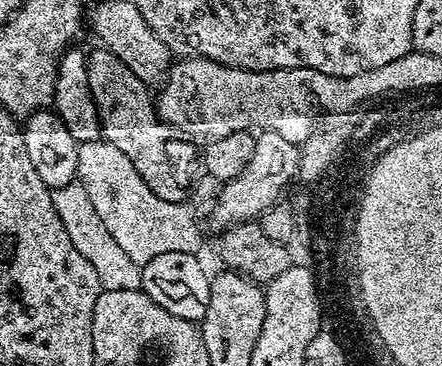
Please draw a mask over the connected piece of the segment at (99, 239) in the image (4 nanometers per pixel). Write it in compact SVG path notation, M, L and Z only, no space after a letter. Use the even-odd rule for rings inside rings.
M79 183L59 187L53 190L55 211L59 211L59 219L63 219L63 227L67 227L67 235L71 235L71 243L75 243L75 251L95 267L95 275L99 275L102 290L107 289L141 289L141 266L136 265L119 247L119 243L111 235L111 231L99 219L91 199L87 199L87 191Z

